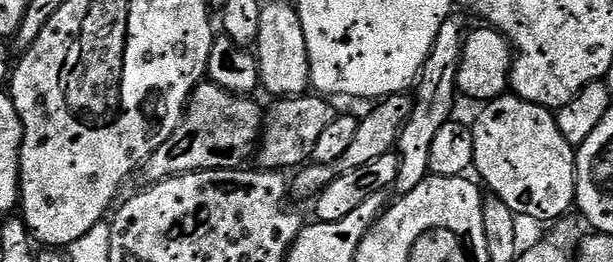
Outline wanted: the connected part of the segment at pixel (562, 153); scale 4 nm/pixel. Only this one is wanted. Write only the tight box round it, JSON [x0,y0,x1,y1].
[471,92,577,224]

